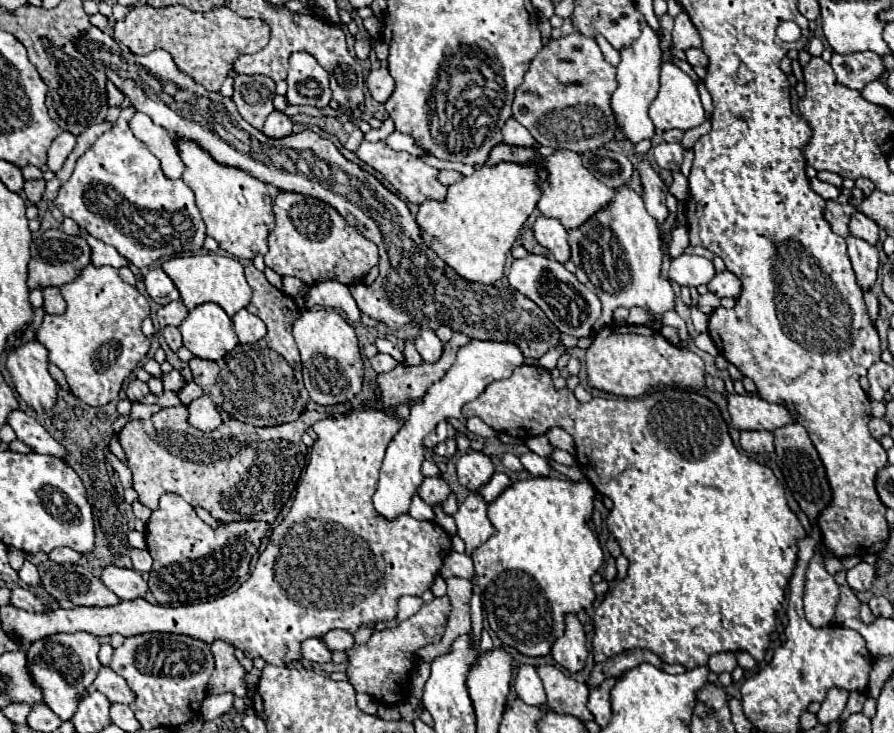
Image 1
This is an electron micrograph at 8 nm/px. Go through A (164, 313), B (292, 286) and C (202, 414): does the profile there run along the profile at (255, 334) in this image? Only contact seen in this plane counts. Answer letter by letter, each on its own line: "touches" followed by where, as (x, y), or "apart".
A: apart
B: apart
C: apart

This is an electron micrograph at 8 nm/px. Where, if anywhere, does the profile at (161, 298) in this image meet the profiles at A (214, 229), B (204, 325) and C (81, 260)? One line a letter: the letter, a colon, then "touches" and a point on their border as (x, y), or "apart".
A: apart
B: apart
C: apart

